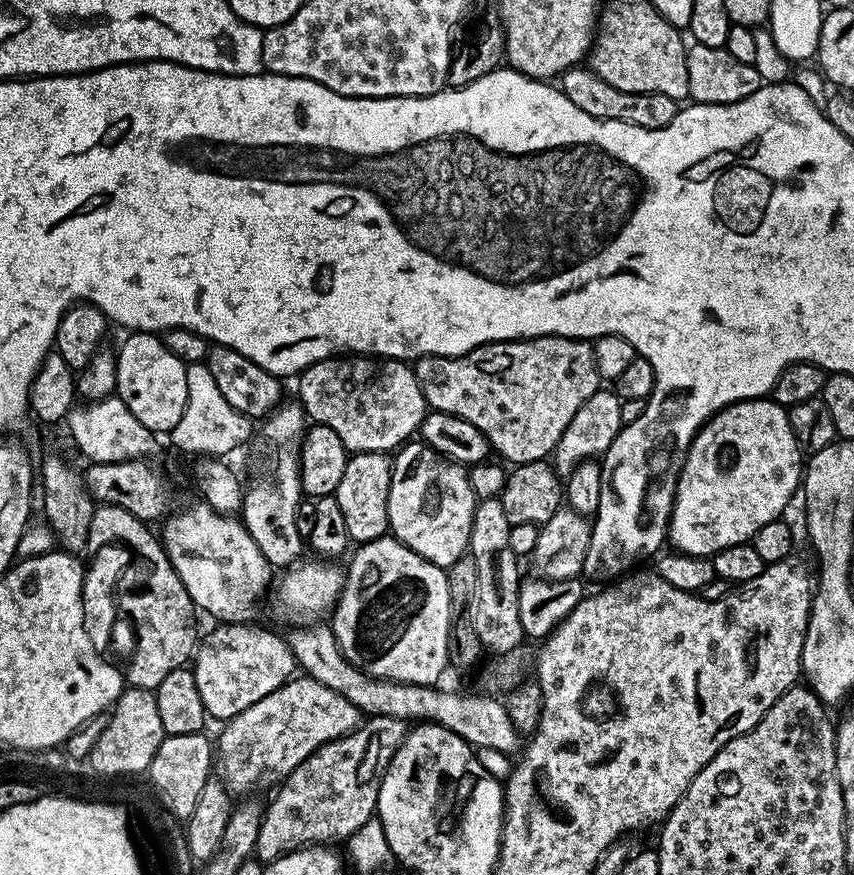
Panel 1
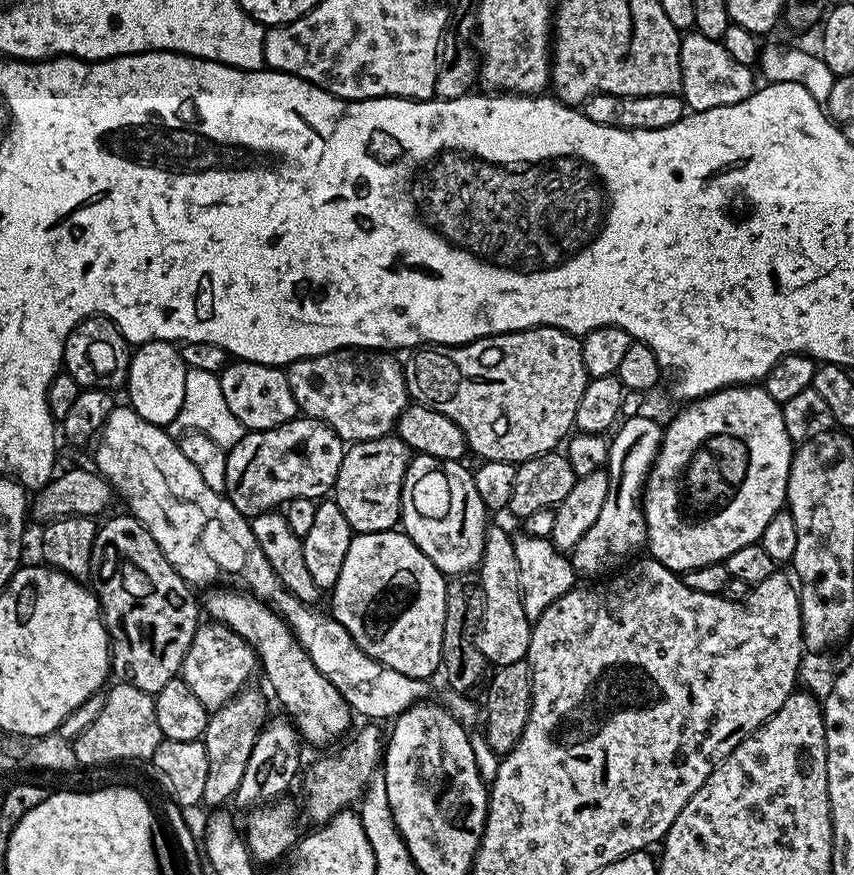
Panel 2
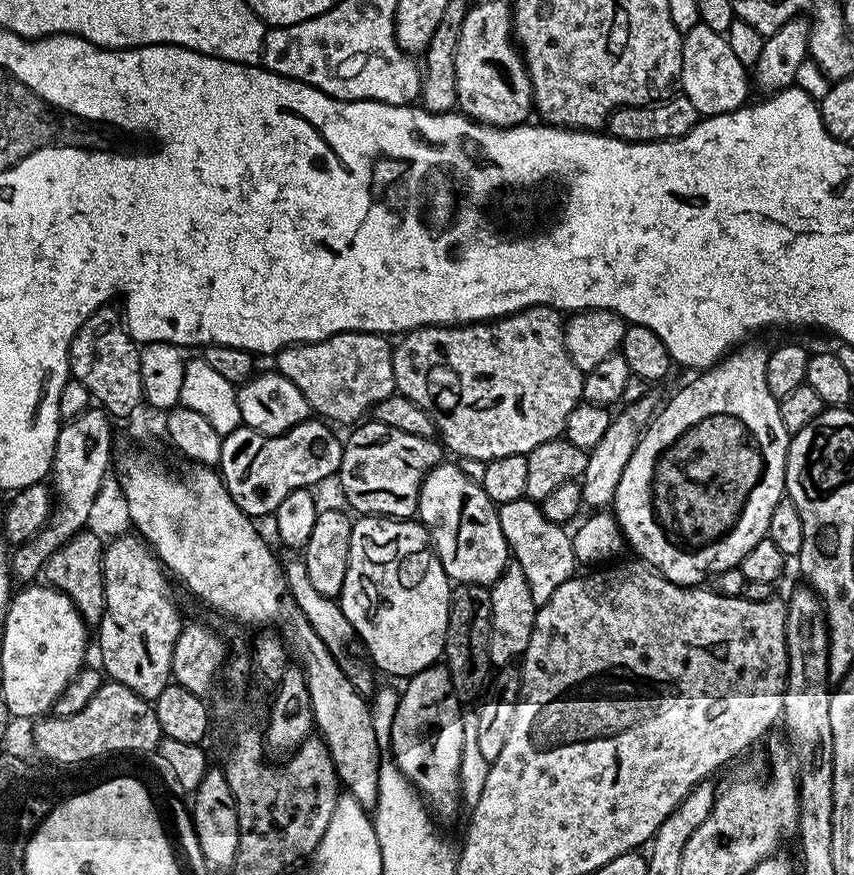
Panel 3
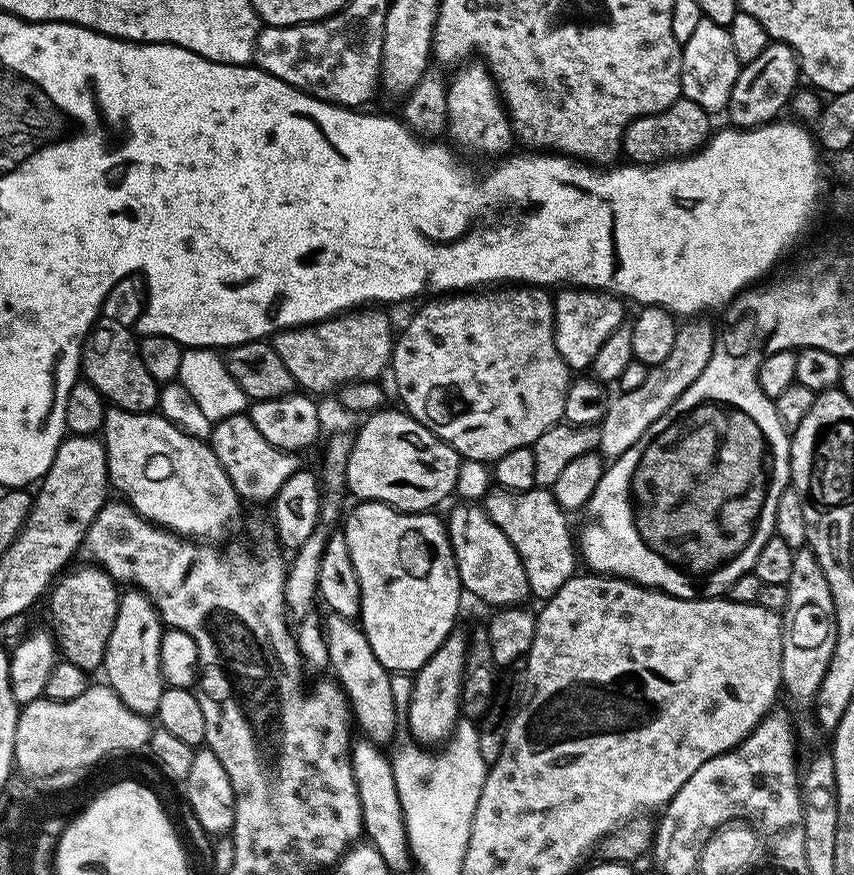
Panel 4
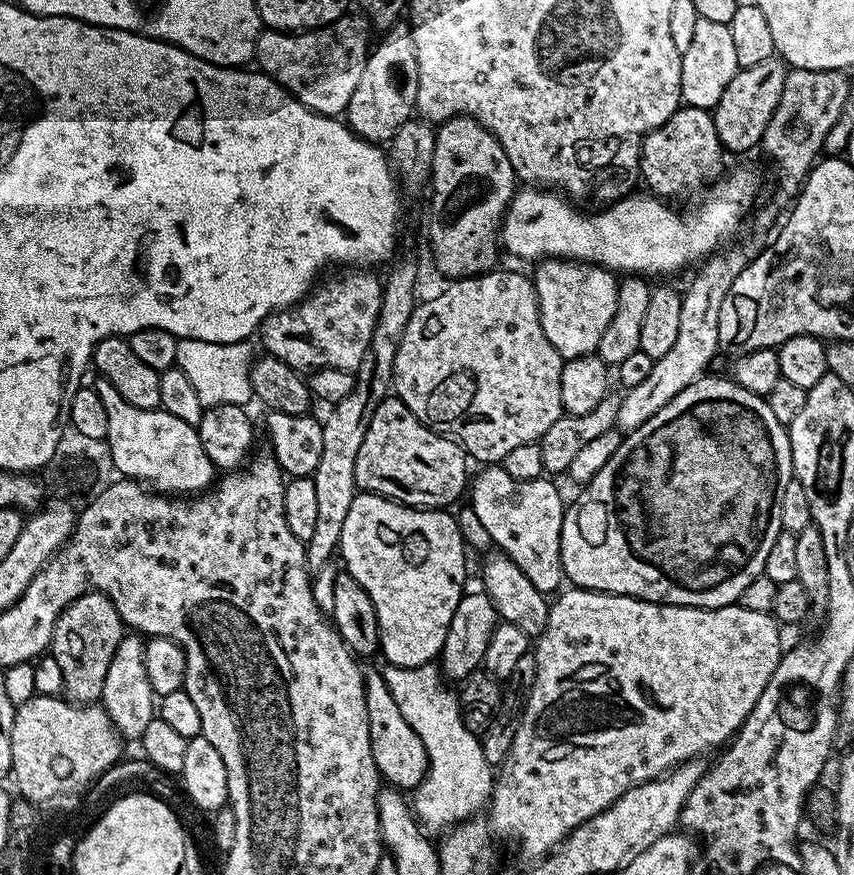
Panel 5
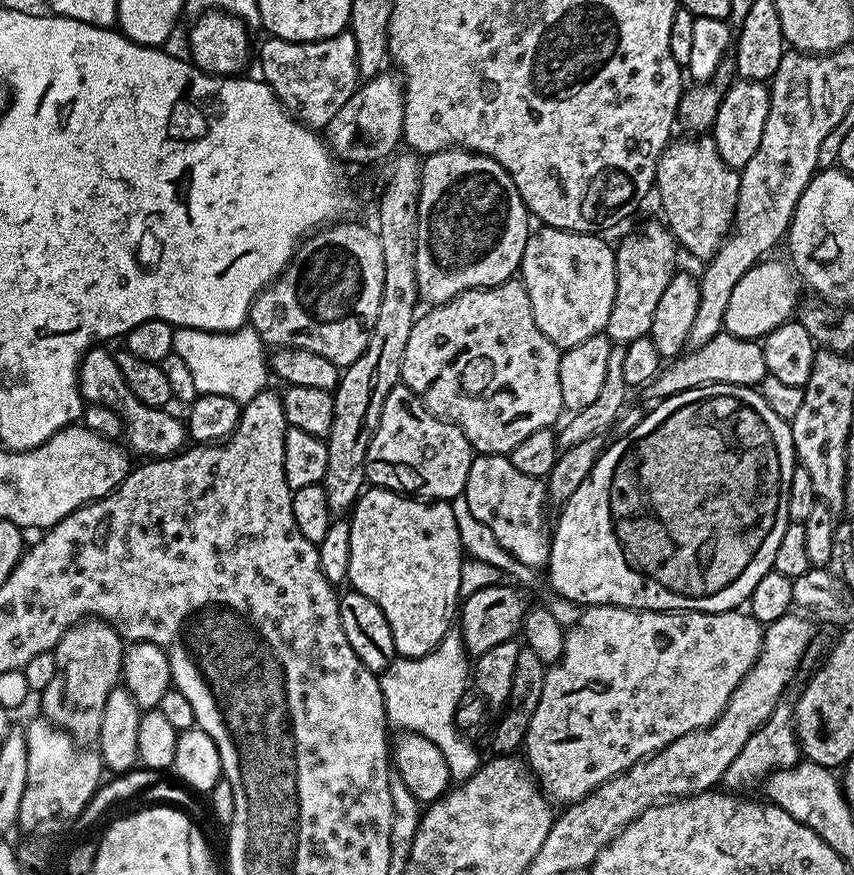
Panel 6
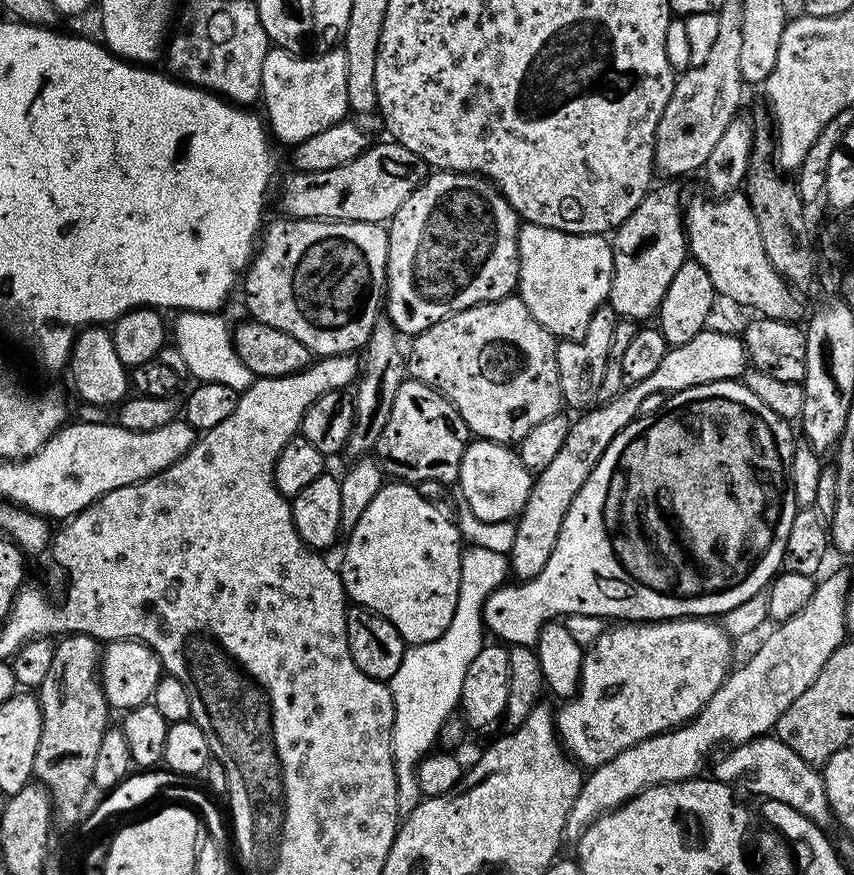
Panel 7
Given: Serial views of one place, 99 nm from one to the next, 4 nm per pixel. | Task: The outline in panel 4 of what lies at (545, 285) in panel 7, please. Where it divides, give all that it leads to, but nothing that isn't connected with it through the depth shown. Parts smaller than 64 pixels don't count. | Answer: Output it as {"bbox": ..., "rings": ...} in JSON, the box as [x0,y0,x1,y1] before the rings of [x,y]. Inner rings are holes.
{"bbox":[554,287,625,369],"rings":[[[565,287],[555,293],[554,306],[554,342],[558,346],[558,354],[568,363],[569,369],[591,369],[594,354],[598,354],[602,342],[614,334],[614,330],[625,323],[624,304],[621,297],[611,292],[601,292],[590,288]]]}

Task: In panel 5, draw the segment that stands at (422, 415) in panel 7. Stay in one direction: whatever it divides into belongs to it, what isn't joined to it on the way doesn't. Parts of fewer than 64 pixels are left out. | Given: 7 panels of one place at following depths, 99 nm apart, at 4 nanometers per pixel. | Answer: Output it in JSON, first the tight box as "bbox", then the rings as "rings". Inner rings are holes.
{"bbox":[354,398,470,510],"rings":[[[389,398],[383,400],[378,406],[378,410],[374,410],[374,418],[370,418],[370,430],[366,430],[366,438],[362,442],[362,450],[358,450],[358,462],[354,466],[354,474],[356,475],[357,489],[366,492],[375,492],[377,496],[387,496],[389,500],[399,500],[401,504],[409,505],[413,508],[431,508],[433,510],[444,510],[452,504],[460,495],[465,495],[466,489],[470,484],[470,472],[468,476],[469,457],[464,451],[464,447],[451,436],[445,436],[439,432],[435,432],[433,428],[428,428],[424,423],[407,408],[399,398]]]}

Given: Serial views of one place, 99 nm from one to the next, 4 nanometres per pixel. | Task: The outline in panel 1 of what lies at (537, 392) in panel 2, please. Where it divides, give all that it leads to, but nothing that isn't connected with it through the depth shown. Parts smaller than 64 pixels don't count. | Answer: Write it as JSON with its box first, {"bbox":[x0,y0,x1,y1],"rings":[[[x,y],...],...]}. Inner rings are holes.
{"bbox":[414,336,602,466],"rings":[[[533,336],[526,340],[497,340],[491,344],[484,344],[481,348],[474,349],[473,352],[467,352],[464,356],[421,356],[419,360],[415,361],[414,367],[429,409],[446,414],[458,414],[462,418],[466,418],[466,422],[478,426],[478,430],[482,430],[482,434],[486,434],[489,449],[495,455],[497,452],[498,455],[505,456],[505,458],[500,458],[512,466],[529,464],[535,460],[551,457],[555,453],[556,443],[562,438],[566,426],[570,426],[570,418],[574,418],[574,414],[578,414],[578,406],[582,406],[582,402],[586,402],[586,398],[590,398],[590,394],[601,391],[602,388],[602,381],[594,362],[592,344],[586,340],[571,340],[568,336]]]}

